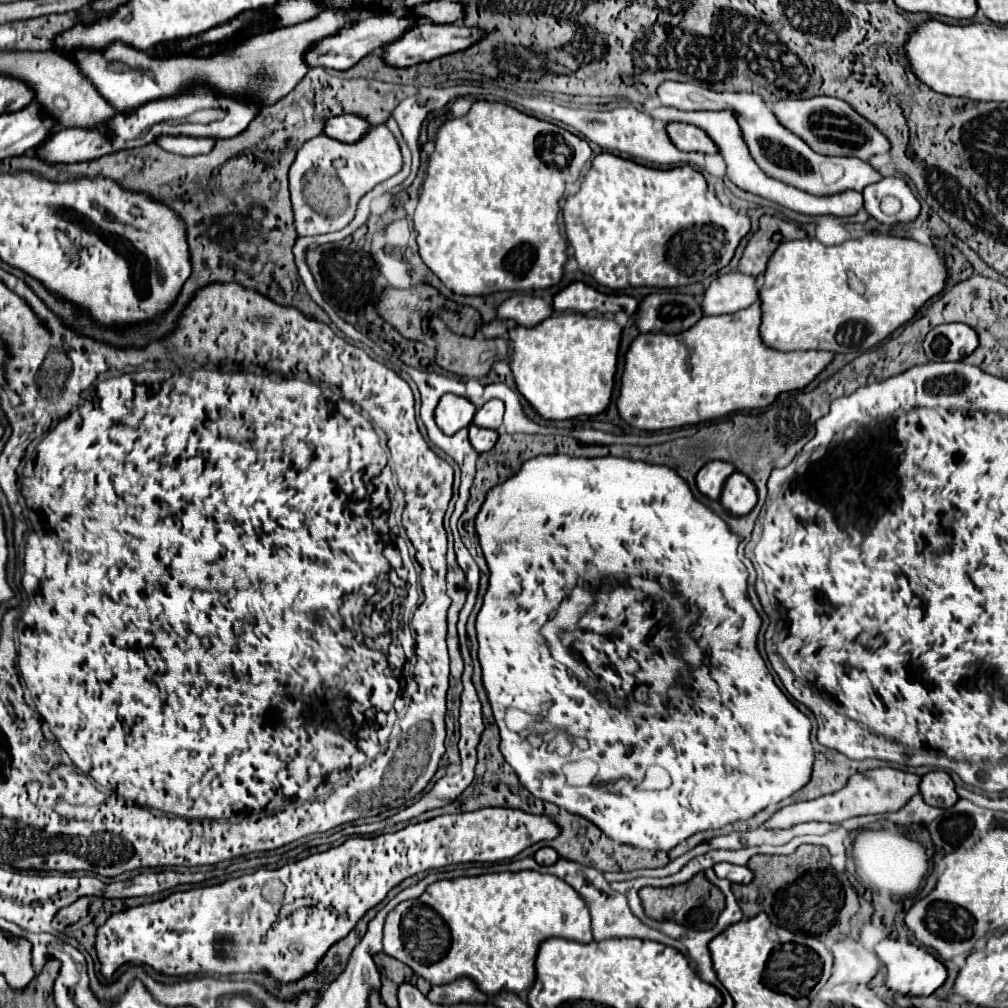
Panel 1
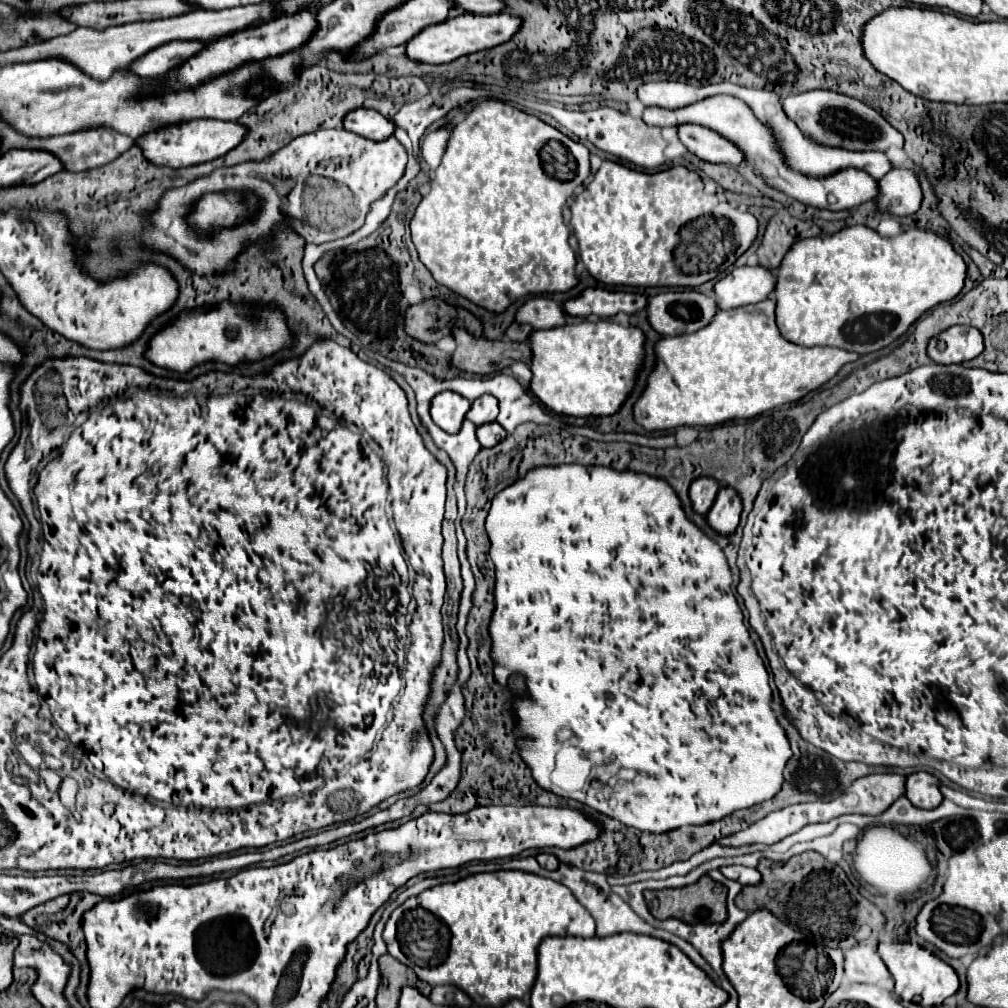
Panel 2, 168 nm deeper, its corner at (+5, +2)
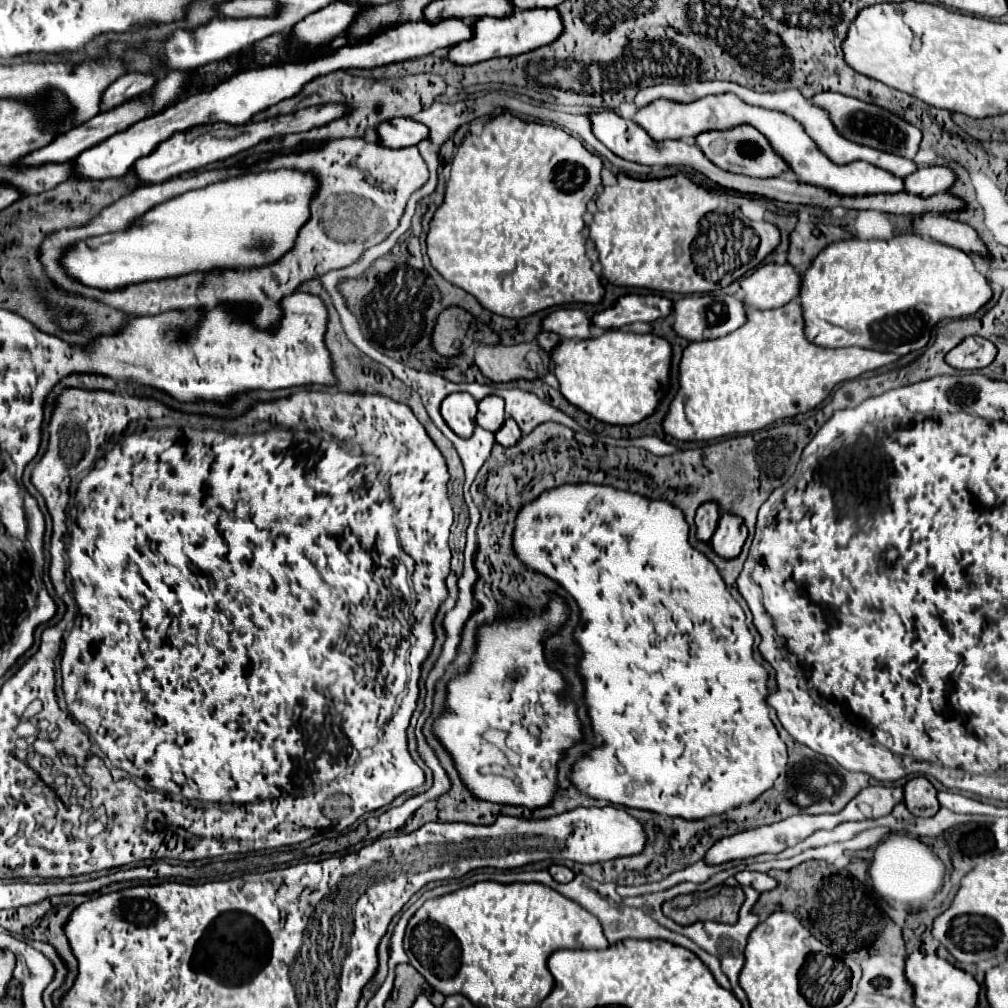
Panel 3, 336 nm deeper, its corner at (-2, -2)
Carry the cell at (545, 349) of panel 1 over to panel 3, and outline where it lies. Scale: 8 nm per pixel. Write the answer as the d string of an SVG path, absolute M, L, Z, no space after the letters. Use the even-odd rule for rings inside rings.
M606 330L588 340L562 340L550 358L560 394L586 414L608 424L636 424L650 416L668 388L670 344L654 334L636 334L624 330Z

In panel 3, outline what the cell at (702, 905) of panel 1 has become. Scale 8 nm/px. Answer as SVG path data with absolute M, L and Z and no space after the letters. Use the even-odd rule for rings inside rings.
M716 886L706 892L680 894L662 904L664 916L686 926L698 920L716 920L724 924L736 924L738 910L744 902L744 892L740 886Z

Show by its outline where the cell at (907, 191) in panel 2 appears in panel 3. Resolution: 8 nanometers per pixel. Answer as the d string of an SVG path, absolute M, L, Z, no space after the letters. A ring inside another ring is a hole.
M928 166L928 168L918 168L910 176L904 178L904 192L920 196L920 198L930 198L934 194L946 192L954 182L954 174L946 166Z

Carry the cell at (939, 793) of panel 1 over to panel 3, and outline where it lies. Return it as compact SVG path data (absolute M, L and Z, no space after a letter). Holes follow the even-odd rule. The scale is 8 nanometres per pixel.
M916 776L904 786L904 802L914 816L934 816L940 810L936 788L924 776Z

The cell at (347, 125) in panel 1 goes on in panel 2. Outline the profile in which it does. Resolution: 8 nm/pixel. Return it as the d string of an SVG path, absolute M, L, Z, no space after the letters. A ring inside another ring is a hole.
M365 108L349 112L345 116L345 126L343 128L359 134L363 138L375 140L375 142L387 140L395 132L395 124L391 120L381 116L377 110L365 110Z

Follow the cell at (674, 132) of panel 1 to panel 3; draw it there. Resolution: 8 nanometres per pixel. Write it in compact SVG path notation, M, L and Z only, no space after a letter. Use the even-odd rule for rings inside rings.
M748 124L736 126L732 130L724 130L724 132L702 132L696 136L696 144L710 162L714 162L718 168L728 172L754 176L754 178L772 178L788 170L784 160L780 160L780 156L776 156L776 152L770 148L768 140Z

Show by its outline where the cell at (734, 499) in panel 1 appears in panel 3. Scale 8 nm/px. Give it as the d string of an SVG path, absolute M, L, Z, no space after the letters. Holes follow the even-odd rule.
M724 512L720 516L718 528L710 540L714 552L722 558L736 558L746 542L746 528L744 528L744 520L740 520L740 516L736 514L728 514Z

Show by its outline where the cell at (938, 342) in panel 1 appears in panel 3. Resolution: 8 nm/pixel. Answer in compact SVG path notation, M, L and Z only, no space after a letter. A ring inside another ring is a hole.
M966 336L946 354L946 362L956 370L980 370L996 356L996 346L980 336Z

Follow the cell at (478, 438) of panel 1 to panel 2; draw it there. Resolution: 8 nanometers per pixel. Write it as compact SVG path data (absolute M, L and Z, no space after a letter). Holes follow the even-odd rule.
M491 422L477 428L477 438L483 448L491 448L491 446L497 446L501 440L505 440L507 432L499 422Z

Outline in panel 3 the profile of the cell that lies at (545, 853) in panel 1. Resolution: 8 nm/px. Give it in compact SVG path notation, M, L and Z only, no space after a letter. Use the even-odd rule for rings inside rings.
M552 864L552 866L550 866L550 874L552 874L552 878L554 878L556 882L568 882L568 880L574 878L574 872L568 870L566 866L560 866L560 864Z

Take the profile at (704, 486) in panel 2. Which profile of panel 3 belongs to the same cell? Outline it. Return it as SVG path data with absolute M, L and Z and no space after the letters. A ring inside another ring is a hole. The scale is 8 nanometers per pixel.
M706 502L696 510L696 528L698 528L698 538L708 542L716 530L720 518L720 506L714 502Z

